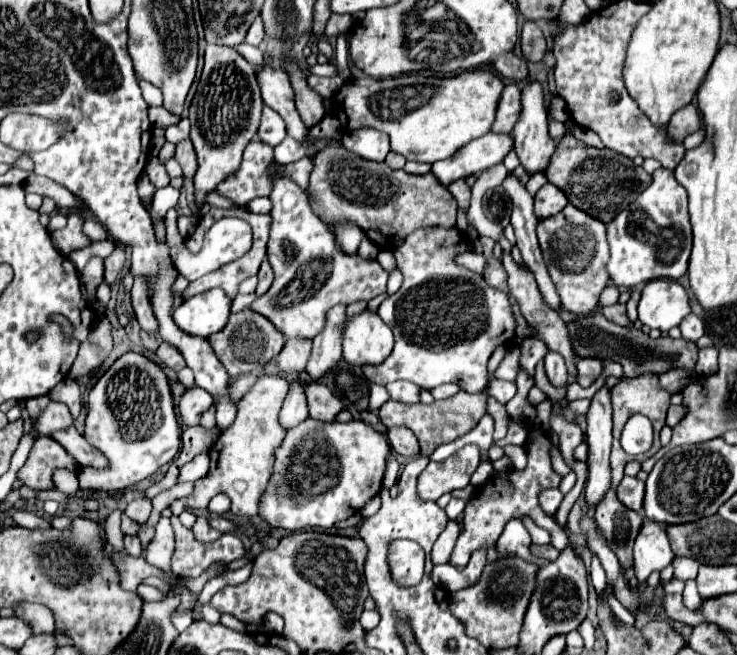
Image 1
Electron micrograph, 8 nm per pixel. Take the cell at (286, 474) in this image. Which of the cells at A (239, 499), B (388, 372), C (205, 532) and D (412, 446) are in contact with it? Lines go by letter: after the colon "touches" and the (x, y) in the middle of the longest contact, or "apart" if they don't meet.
A: touches (266, 487)
B: apart
C: apart
D: touches (388, 441)

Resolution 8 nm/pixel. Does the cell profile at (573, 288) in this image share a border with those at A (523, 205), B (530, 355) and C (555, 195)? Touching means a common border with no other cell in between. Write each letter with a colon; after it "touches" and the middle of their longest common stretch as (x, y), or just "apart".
A: touches (546, 265)
B: apart
C: touches (555, 214)

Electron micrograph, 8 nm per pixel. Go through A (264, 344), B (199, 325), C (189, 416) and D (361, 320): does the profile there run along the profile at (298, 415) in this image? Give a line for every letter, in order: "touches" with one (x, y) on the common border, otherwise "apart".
A: apart
B: apart
C: apart
D: apart

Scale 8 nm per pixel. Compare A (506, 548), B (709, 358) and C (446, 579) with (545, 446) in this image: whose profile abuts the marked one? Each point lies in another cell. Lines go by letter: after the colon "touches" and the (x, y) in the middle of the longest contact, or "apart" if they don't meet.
A: touches (504, 529)
B: apart
C: touches (468, 560)

